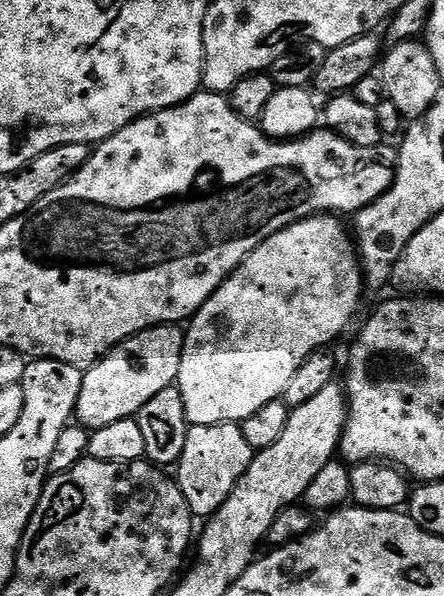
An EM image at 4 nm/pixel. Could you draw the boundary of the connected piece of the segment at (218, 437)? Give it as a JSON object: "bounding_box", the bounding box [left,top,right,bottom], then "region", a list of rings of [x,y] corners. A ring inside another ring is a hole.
{"bounding_box":[175,423,255,517],"region":[[[235,423],[219,425],[190,426],[187,433],[187,445],[183,445],[181,460],[175,464],[175,478],[183,497],[187,497],[187,505],[195,517],[214,515],[227,501],[231,489],[247,473],[255,452],[247,445],[247,437],[243,437],[240,426]]]}

